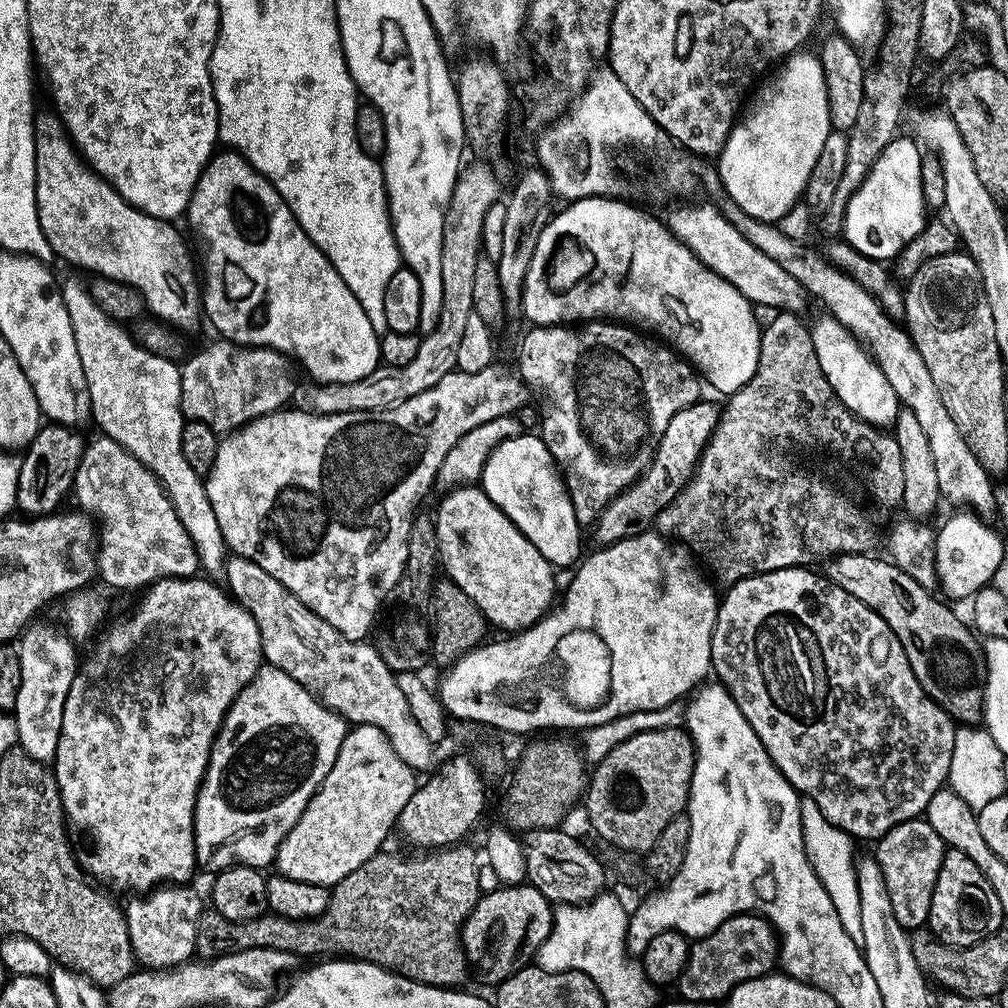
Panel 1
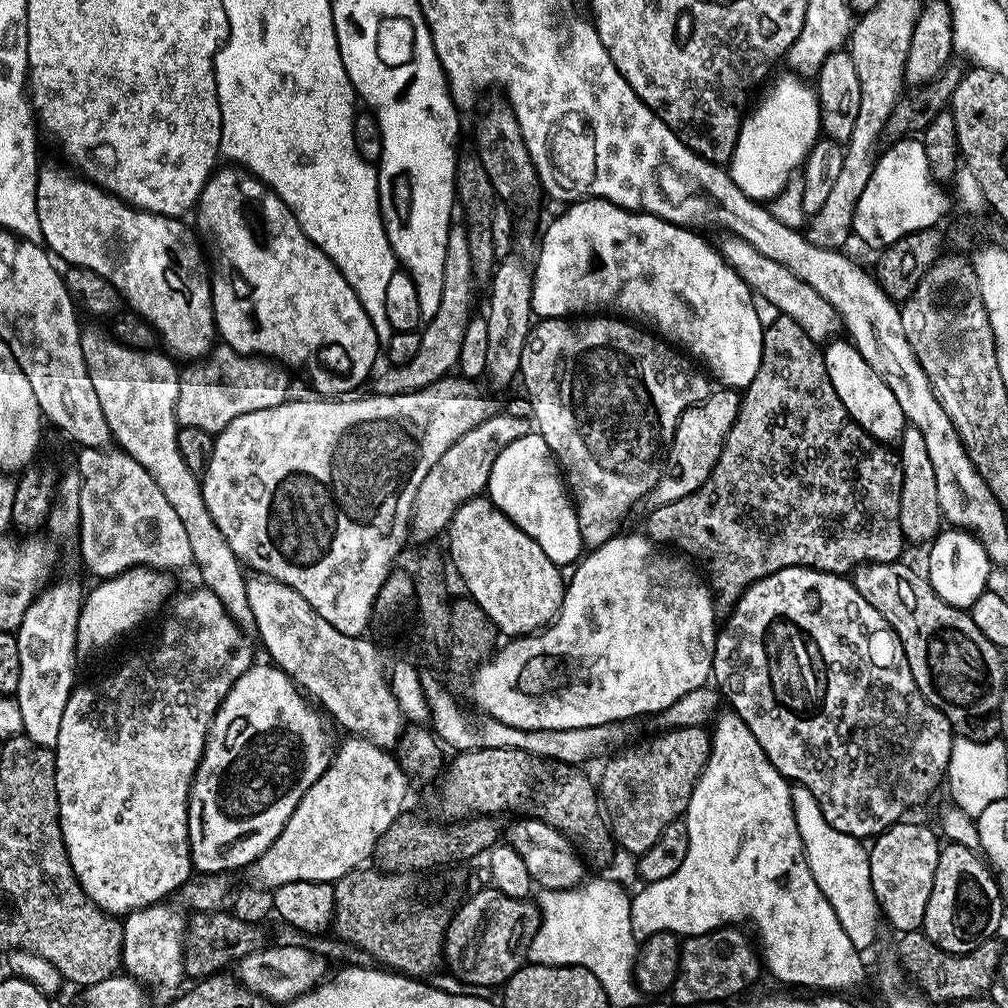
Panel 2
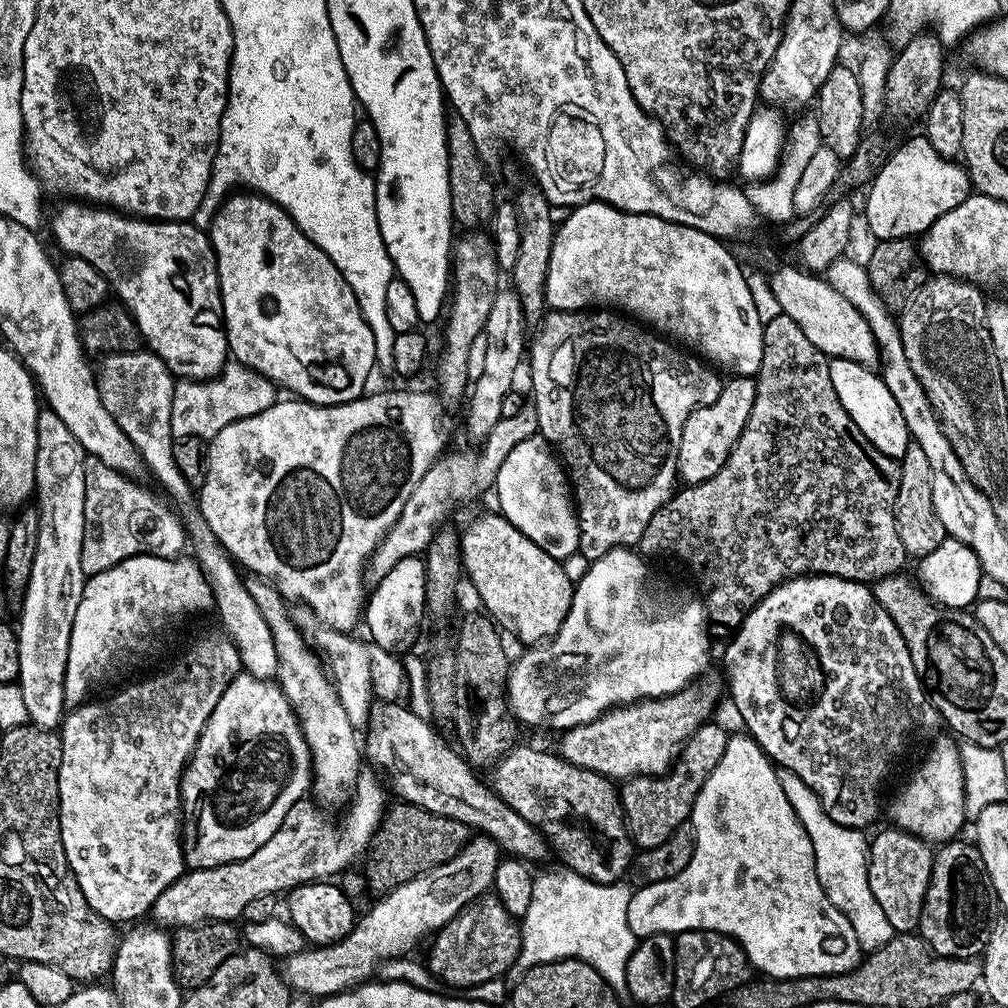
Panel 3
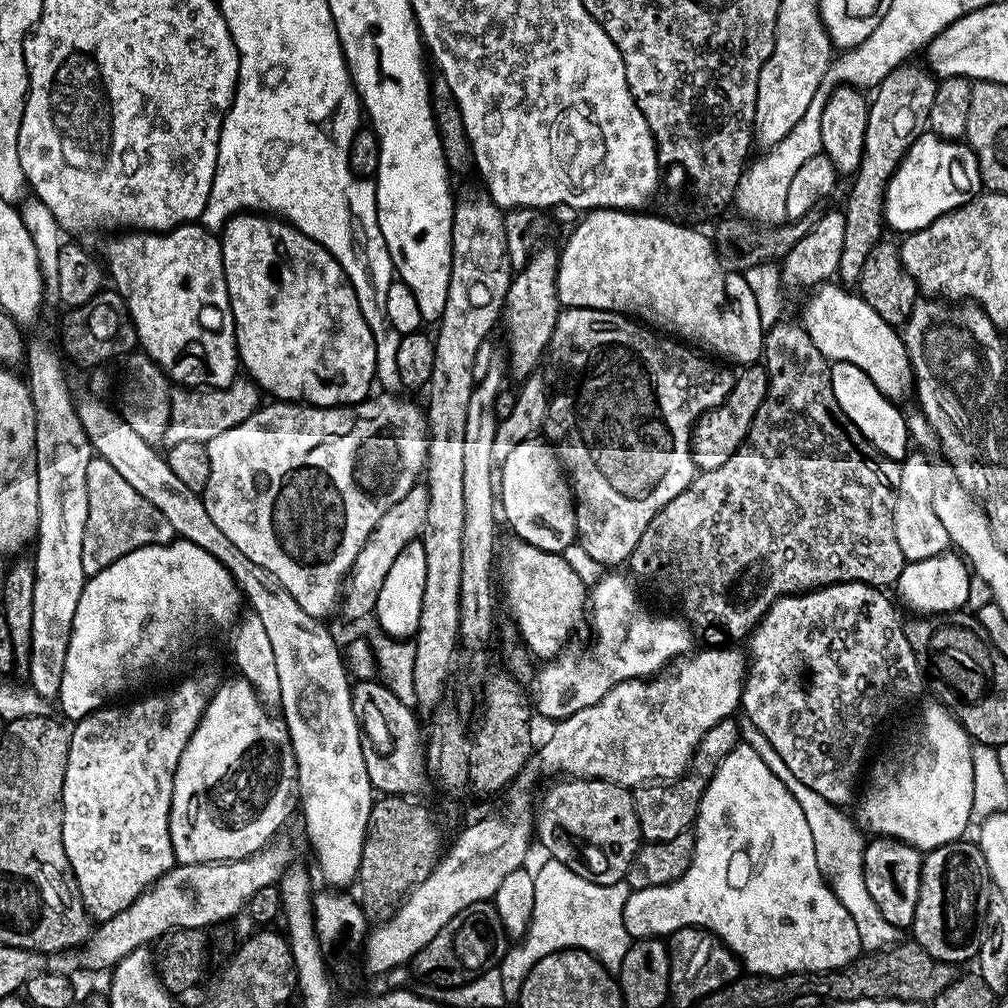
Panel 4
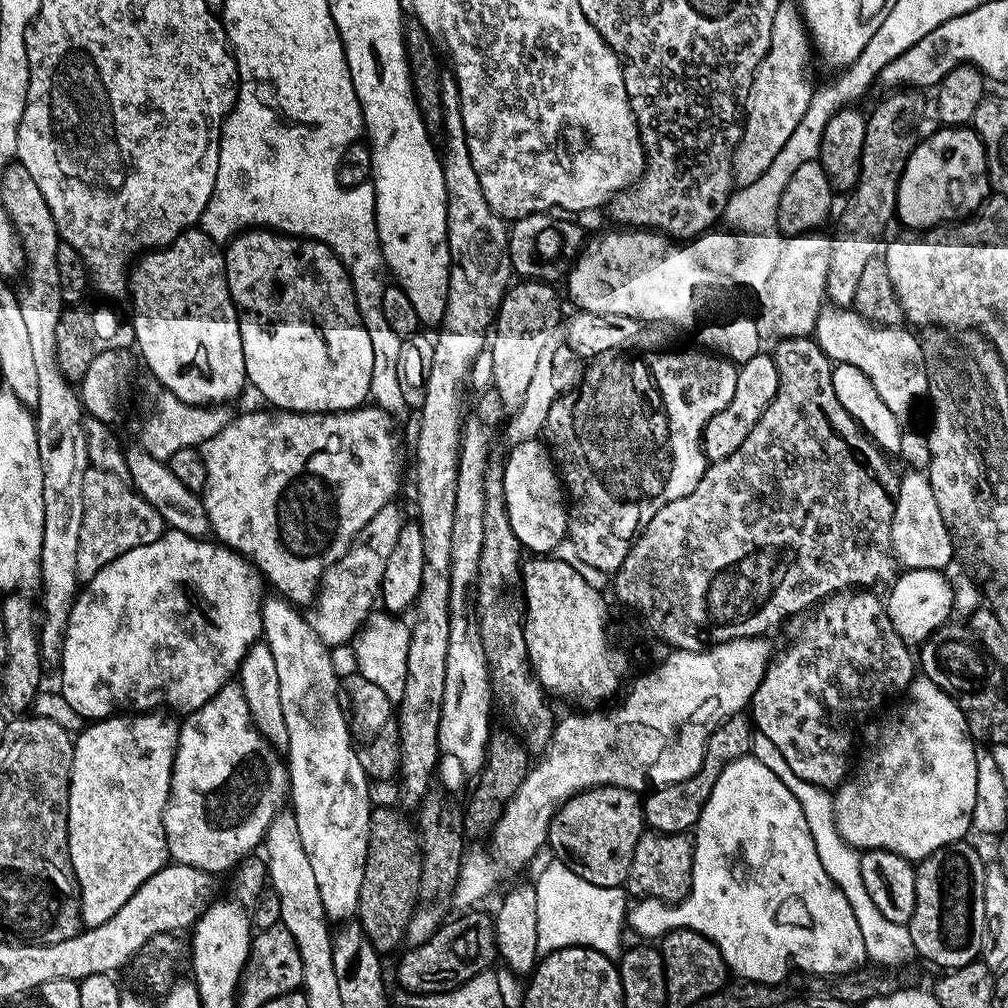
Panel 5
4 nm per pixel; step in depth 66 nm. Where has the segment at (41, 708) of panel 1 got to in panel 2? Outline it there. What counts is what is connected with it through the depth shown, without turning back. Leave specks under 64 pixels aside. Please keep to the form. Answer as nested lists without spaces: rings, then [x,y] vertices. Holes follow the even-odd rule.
[[[72,580],[51,584],[32,599],[32,605],[15,631],[22,662],[15,699],[22,714],[23,735],[43,748],[55,749],[58,730],[62,727],[62,710],[66,710],[66,702],[77,683],[76,631],[86,592]]]

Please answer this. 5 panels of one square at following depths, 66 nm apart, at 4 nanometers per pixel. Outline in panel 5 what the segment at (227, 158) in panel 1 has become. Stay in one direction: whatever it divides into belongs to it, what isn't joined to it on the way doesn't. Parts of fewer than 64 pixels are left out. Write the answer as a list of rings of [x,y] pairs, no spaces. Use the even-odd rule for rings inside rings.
[[[249,230],[240,233],[227,245],[224,252],[224,269],[228,279],[228,289],[232,302],[236,305],[236,317],[240,323],[242,354],[244,355],[244,374],[249,385],[252,384],[269,400],[271,407],[286,412],[348,412],[359,408],[370,396],[370,374],[374,374],[374,350],[370,347],[370,334],[360,321],[360,311],[356,305],[356,291],[348,277],[348,269],[343,260],[321,240],[310,240],[291,234],[277,234],[272,230]]]

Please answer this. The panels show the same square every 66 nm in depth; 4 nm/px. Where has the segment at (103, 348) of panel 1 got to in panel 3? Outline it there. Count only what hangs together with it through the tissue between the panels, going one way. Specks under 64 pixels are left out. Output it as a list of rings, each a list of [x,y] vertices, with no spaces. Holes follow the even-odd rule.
[[[141,350],[138,352],[114,352],[103,357],[104,360],[95,369],[98,394],[102,398],[102,406],[110,410],[110,418],[122,426],[126,438],[134,442],[140,459],[146,468],[149,468],[158,479],[164,483],[164,488],[176,500],[193,499],[194,490],[182,478],[182,470],[174,462],[174,450],[172,449],[173,434],[170,430],[170,402],[172,401],[172,385],[174,377],[164,363],[153,352]],[[203,522],[197,524],[197,528],[189,527],[186,532],[187,539],[190,541],[190,552],[196,563],[203,568],[205,576],[208,577],[208,585],[212,588],[214,612],[220,615],[220,620],[224,623],[225,628],[223,631],[228,639],[234,642],[234,646],[238,650],[241,669],[251,676],[272,680],[280,671],[278,654],[274,646],[274,634],[270,630],[262,610],[258,610],[254,598],[250,598],[244,585],[245,577],[228,552],[218,542],[214,530],[210,530]]]

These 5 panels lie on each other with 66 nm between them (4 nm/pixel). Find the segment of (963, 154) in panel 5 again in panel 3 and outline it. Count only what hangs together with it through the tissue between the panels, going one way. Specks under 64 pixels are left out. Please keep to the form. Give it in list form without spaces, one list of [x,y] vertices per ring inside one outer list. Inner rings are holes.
[[[917,134],[913,140],[903,144],[904,141],[872,177],[866,192],[868,201],[864,204],[864,212],[862,208],[862,220],[868,223],[868,228],[876,235],[877,241],[919,237],[928,231],[936,219],[957,208],[972,192],[967,169],[962,166],[957,168],[955,161],[940,156],[938,150],[934,150],[934,146],[930,146],[930,142],[923,135]]]

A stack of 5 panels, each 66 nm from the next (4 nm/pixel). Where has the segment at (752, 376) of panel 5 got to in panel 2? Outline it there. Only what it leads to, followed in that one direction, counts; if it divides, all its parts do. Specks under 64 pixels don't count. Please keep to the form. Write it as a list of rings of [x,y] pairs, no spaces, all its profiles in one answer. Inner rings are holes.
[[[723,386],[709,391],[701,404],[691,404],[678,418],[678,426],[671,444],[668,445],[666,459],[662,465],[663,474],[658,482],[649,490],[646,504],[649,509],[666,506],[670,502],[678,502],[678,498],[686,498],[686,494],[694,494],[710,478],[718,458],[722,454],[722,446],[730,434],[730,426],[738,418],[741,393],[734,388]]]

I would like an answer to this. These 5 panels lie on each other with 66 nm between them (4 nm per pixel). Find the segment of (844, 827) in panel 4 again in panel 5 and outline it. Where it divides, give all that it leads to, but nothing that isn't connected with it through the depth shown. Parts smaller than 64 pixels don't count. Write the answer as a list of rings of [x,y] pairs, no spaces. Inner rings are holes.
[[[759,734],[753,735],[751,755],[755,756],[758,762],[770,766],[770,770],[774,770],[774,774],[778,774],[780,781],[792,791],[794,798],[798,798],[802,806],[802,814],[806,814],[806,826],[810,830],[810,838],[814,838],[814,850],[818,850],[818,858],[822,862],[822,870],[830,874],[838,890],[846,894],[846,902],[850,902],[850,910],[854,910],[854,919],[858,922],[858,931],[862,933],[862,946],[866,946],[868,960],[885,970],[896,970],[899,964],[906,963],[910,958],[913,959],[916,956],[916,947],[914,938],[910,938],[908,925],[890,922],[890,918],[885,918],[879,912],[878,906],[874,906],[866,885],[862,883],[861,853],[842,838],[832,809],[833,797],[817,784],[798,778],[798,774],[790,770],[786,758],[782,758],[778,746],[774,746],[770,738]]]

